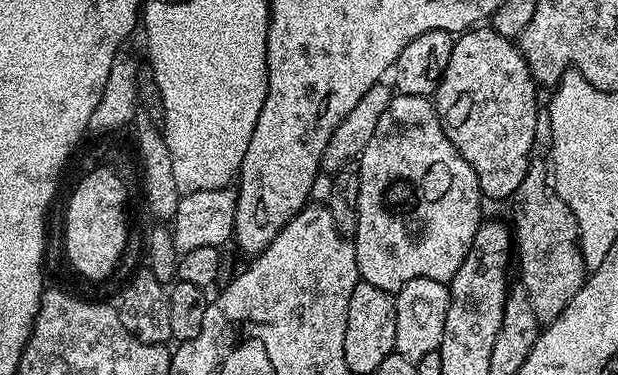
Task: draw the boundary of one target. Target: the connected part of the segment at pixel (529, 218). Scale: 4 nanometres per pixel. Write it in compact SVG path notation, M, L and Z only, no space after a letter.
M539 110L536 117L536 137L530 154L528 173L520 181L520 189L512 196L516 236L516 267L522 270L520 285L532 301L539 324L551 323L564 313L568 301L580 293L588 278L588 268L578 247L578 226L572 209L554 192L552 168L548 162L552 145L552 121L549 110Z

